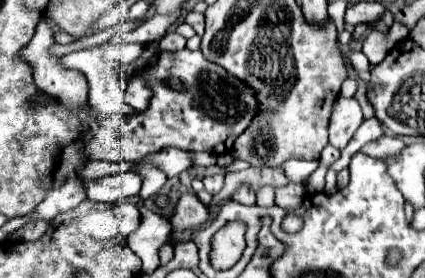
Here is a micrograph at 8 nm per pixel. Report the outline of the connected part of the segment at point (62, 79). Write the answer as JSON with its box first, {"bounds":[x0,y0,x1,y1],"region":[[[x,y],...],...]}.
{"bounds":[21,19,89,107],"region":[[[41,19],[35,37],[31,39],[31,43],[21,51],[23,57],[27,57],[27,63],[33,67],[33,77],[35,77],[35,85],[39,89],[43,89],[45,93],[51,93],[53,97],[59,97],[63,103],[71,105],[71,107],[79,107],[81,103],[85,103],[87,99],[87,91],[89,91],[89,83],[87,77],[77,71],[77,69],[67,69],[61,65],[61,57],[59,55],[51,55],[51,47],[55,45],[55,37],[51,27]]]}

